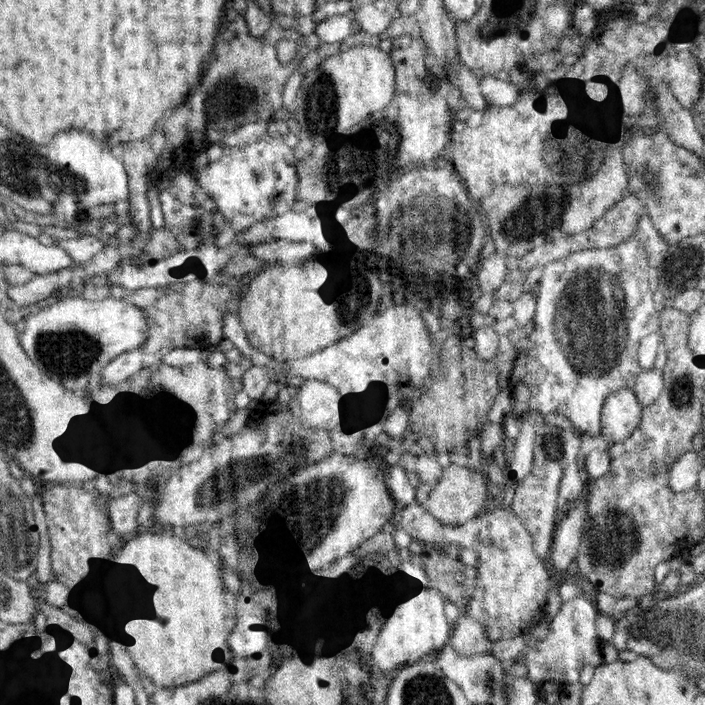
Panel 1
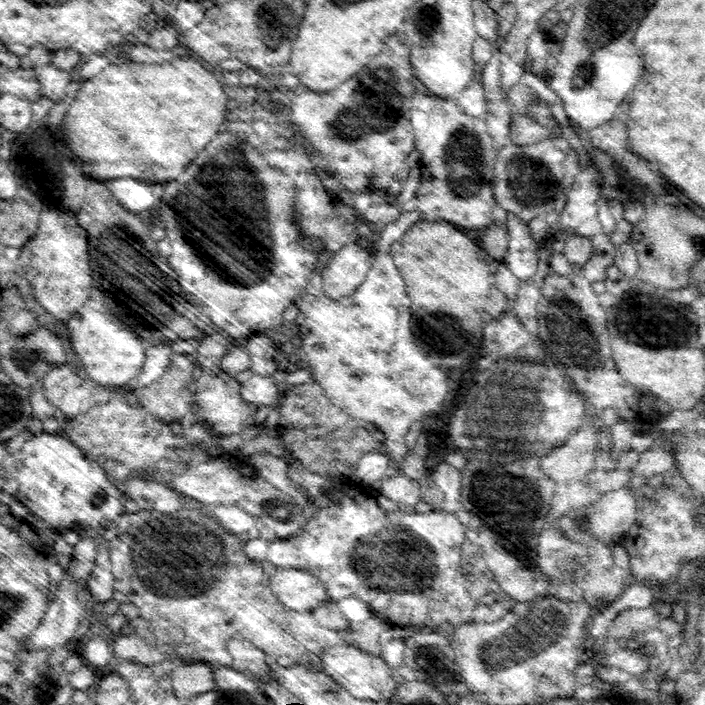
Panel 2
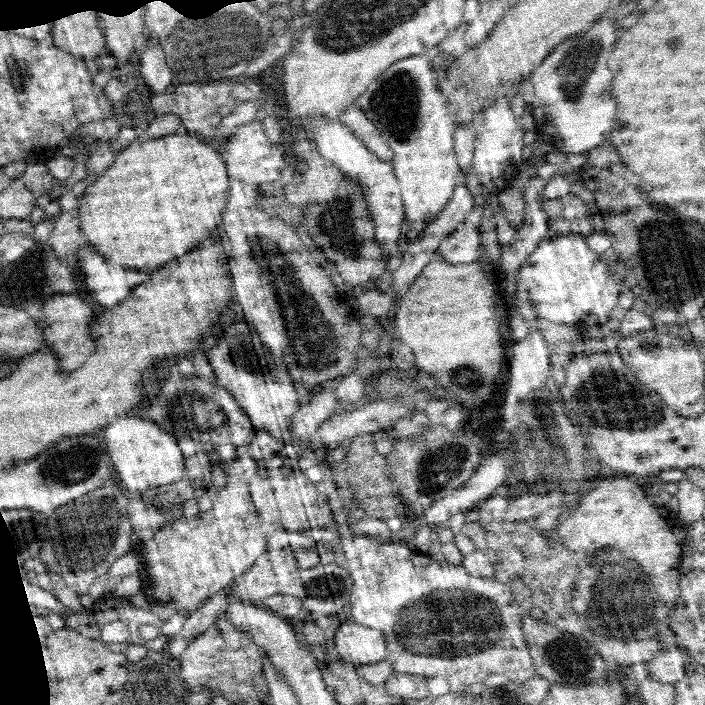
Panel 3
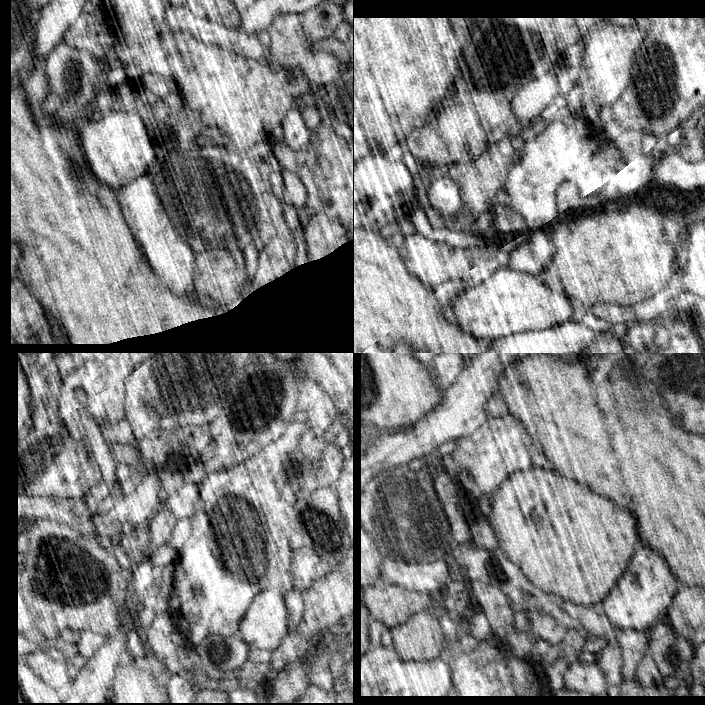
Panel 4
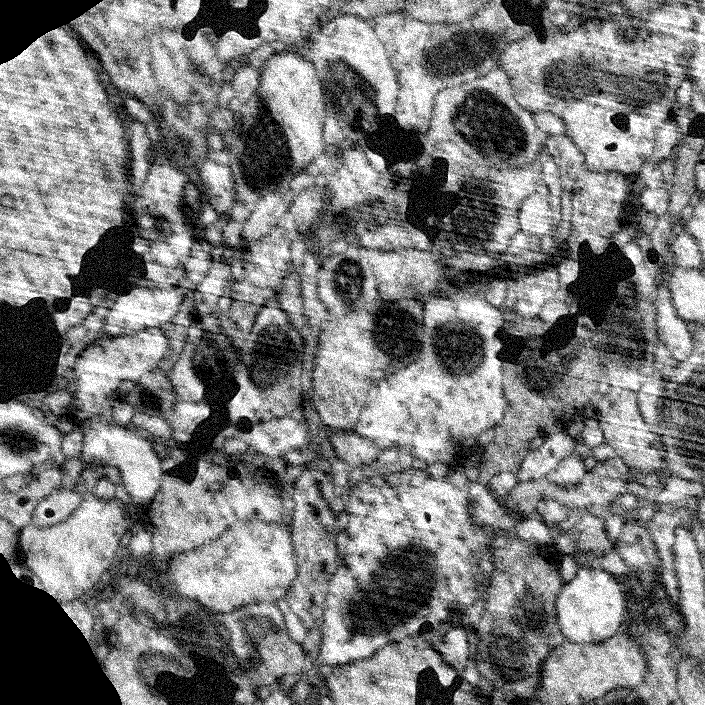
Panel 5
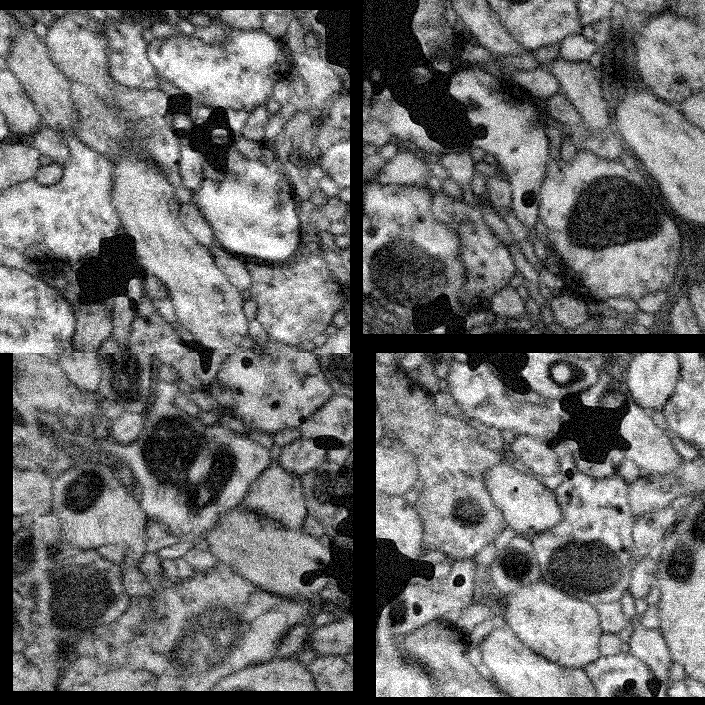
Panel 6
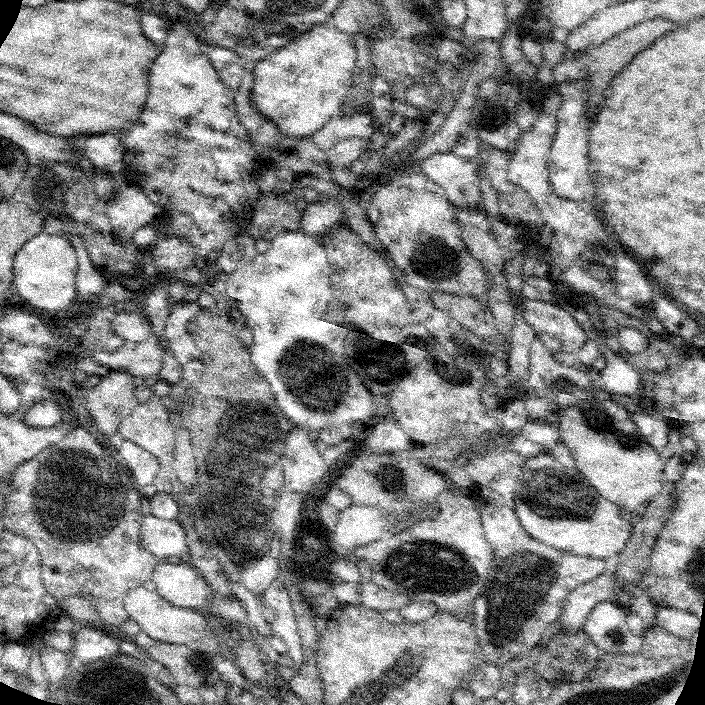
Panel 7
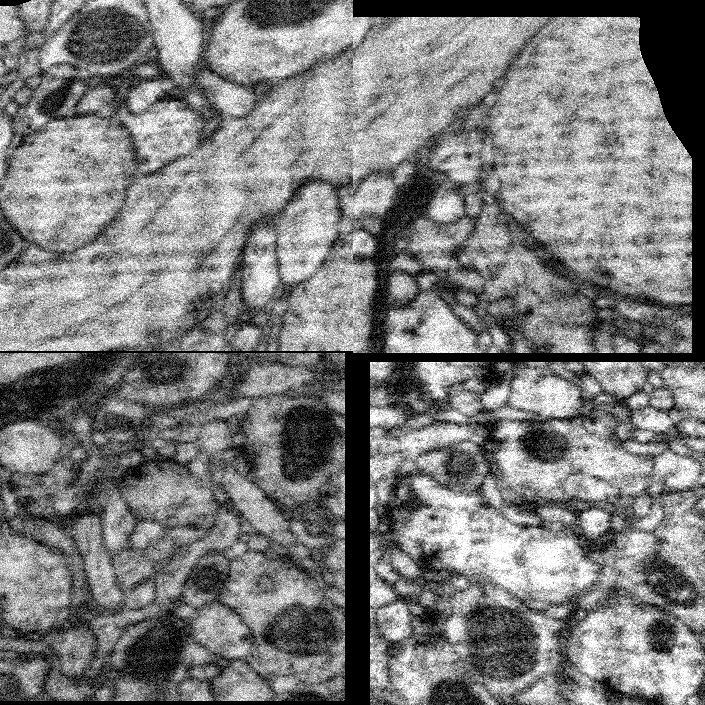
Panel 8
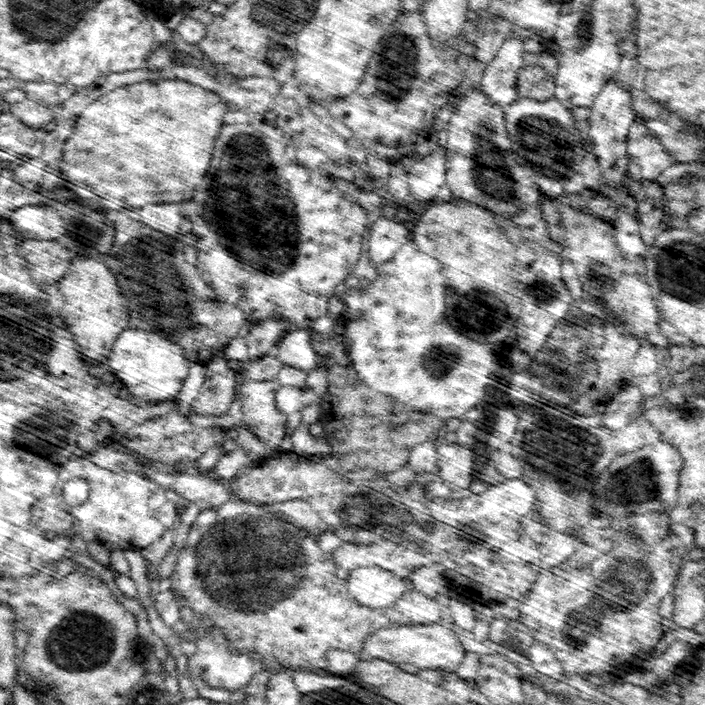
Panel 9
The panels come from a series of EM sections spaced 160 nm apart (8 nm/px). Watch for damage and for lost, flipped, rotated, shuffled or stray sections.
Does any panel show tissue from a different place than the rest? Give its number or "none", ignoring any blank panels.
6

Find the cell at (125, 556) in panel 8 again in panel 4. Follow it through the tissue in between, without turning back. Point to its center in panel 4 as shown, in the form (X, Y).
(207, 0)

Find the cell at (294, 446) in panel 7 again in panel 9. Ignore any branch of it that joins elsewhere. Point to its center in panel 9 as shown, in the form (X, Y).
(456, 465)

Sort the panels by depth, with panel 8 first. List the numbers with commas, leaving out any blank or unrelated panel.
8, 4, 3, 1, 2, 9, 5, 7

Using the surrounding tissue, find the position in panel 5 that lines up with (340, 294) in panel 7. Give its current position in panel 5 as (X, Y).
(370, 374)

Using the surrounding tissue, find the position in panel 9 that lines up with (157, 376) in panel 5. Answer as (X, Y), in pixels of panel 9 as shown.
(546, 82)

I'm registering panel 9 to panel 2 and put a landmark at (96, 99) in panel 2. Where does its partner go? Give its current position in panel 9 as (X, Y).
(109, 120)

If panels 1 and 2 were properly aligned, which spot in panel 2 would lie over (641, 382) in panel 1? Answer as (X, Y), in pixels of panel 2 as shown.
(325, 605)

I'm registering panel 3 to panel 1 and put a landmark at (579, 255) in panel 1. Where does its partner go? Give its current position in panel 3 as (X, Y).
(518, 605)

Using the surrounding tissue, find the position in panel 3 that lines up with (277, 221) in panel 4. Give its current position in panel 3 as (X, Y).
(48, 596)

